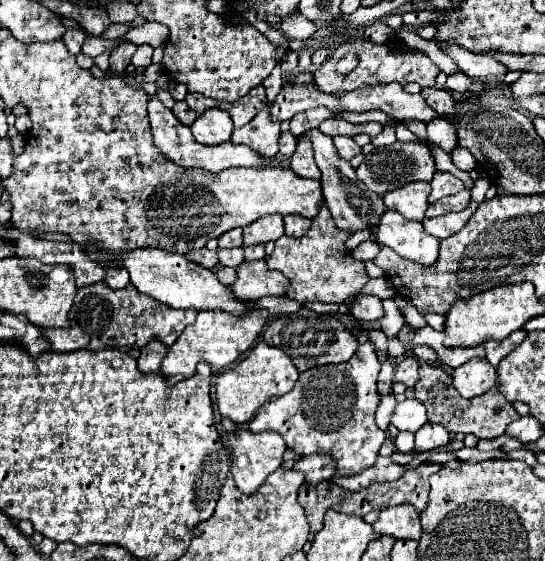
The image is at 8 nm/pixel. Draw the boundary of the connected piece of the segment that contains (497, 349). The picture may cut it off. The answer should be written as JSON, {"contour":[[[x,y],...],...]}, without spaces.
{"contour":[[[515,331],[515,333],[511,333],[511,337],[507,337],[507,339],[503,339],[503,341],[485,341],[483,345],[485,345],[485,349],[487,349],[487,361],[489,361],[493,367],[497,367],[499,361],[501,361],[503,357],[507,357],[525,337],[527,337],[527,331]]]}

